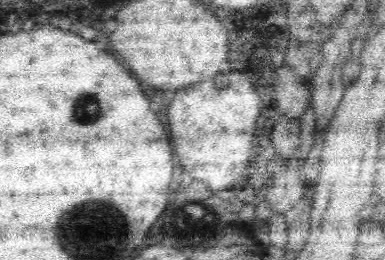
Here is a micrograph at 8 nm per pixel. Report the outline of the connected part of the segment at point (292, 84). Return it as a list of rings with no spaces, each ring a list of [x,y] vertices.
[[[290,68],[278,70],[278,82],[274,86],[277,115],[284,114],[297,119],[308,110],[312,102],[311,88],[302,84],[304,81],[294,70]]]

